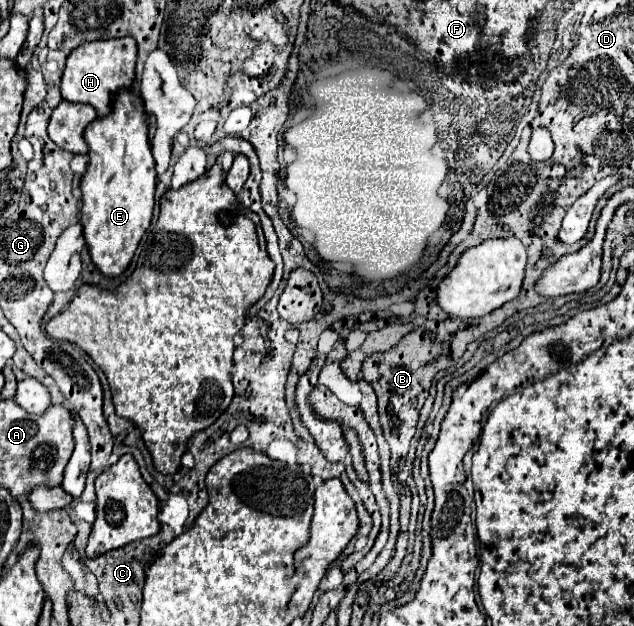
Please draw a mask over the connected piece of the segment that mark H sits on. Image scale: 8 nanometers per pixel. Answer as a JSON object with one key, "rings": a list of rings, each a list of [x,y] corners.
{"rings":[[[128,38],[114,40],[96,40],[86,42],[72,50],[66,60],[66,68],[62,74],[62,96],[68,102],[90,104],[96,108],[98,116],[108,116],[112,110],[112,102],[120,90],[130,90],[134,84],[134,66],[136,66],[138,44]]]}

